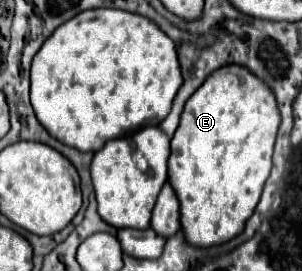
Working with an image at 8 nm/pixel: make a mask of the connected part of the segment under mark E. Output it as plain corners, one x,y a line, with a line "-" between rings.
227,65
227,67
221,67
219,71
213,71
205,83
201,85
201,89
197,89
189,101
185,103
185,109
183,109
183,115
181,115
181,123
171,139
171,157
169,157
169,181
173,183
173,189
177,189
177,197
179,197
179,203
181,203
181,229
185,233
185,239
195,245
195,247
209,247
209,245
217,245
217,243
225,243
233,237
237,237
243,227
245,227
245,221
253,215
255,207
257,207
257,201
261,197
261,191
263,191
263,185
269,177
269,171
271,171
271,155
273,155
273,145
275,145
275,137
277,137
277,129
279,129
279,109
277,109
277,99
273,97
273,91
265,85
265,81
257,79
253,73
249,73
243,65

